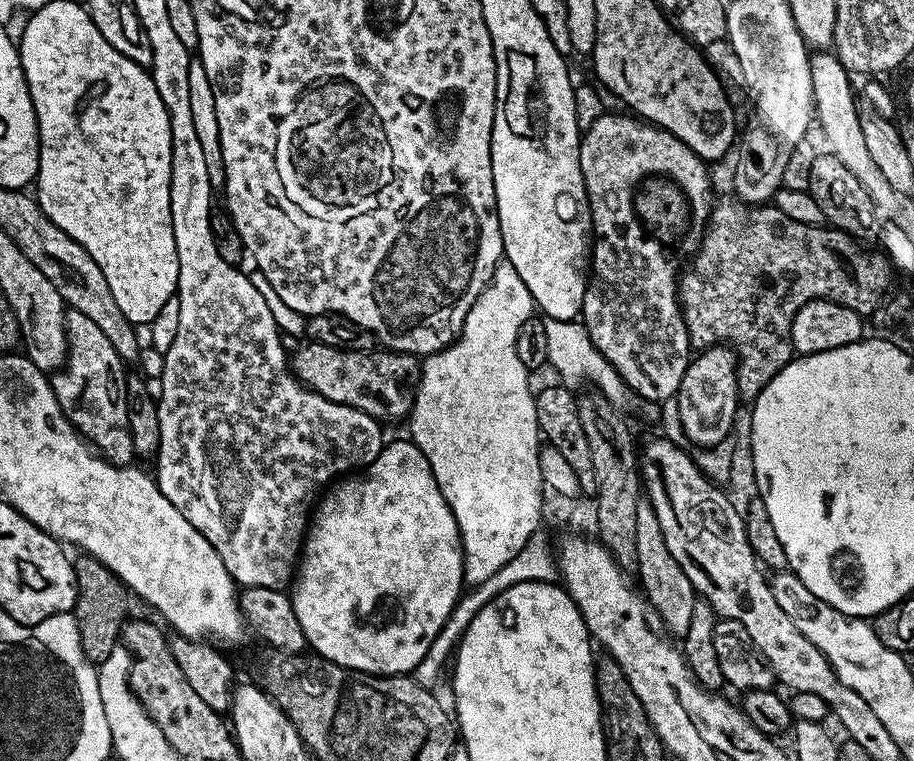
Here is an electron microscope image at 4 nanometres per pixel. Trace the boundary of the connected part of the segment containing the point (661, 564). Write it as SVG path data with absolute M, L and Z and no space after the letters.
M641 498L636 502L636 513L634 514L634 546L636 547L635 575L640 575L639 587L643 595L647 596L652 609L658 614L663 631L672 638L682 638L686 630L690 630L690 618L694 618L694 606L698 599L690 578L686 578L682 566L674 562L674 554L666 547L666 538L662 538L662 526L658 526L658 516L654 514L654 506L647 498Z

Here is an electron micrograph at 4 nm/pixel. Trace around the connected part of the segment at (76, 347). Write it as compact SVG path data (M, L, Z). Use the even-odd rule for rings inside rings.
M69 311L64 325L68 331L68 358L64 367L51 377L58 406L72 427L105 460L121 466L131 465L136 451L130 438L126 410L125 361L118 358L106 334L102 334L102 330L98 330L98 325L86 318L86 314Z

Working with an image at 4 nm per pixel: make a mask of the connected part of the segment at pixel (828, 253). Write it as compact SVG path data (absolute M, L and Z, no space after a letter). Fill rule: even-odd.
M731 199L715 201L712 215L708 217L708 226L704 230L704 241L696 249L694 259L687 265L688 273L686 268L679 277L678 295L689 345L696 350L705 350L721 342L727 345L738 361L736 381L741 397L752 402L793 360L794 314L798 314L806 302L838 302L862 318L871 317L877 304L885 299L886 293L893 287L894 269L883 251L860 252L861 245L838 228L794 222L774 206L747 208L739 199Z

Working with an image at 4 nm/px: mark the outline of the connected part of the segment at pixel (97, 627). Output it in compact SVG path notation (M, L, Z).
M87 554L77 557L72 560L72 569L76 575L76 625L86 658L94 666L99 666L106 662L106 658L110 658L110 650L114 650L121 643L122 629L129 615L127 612L130 593L102 562Z

